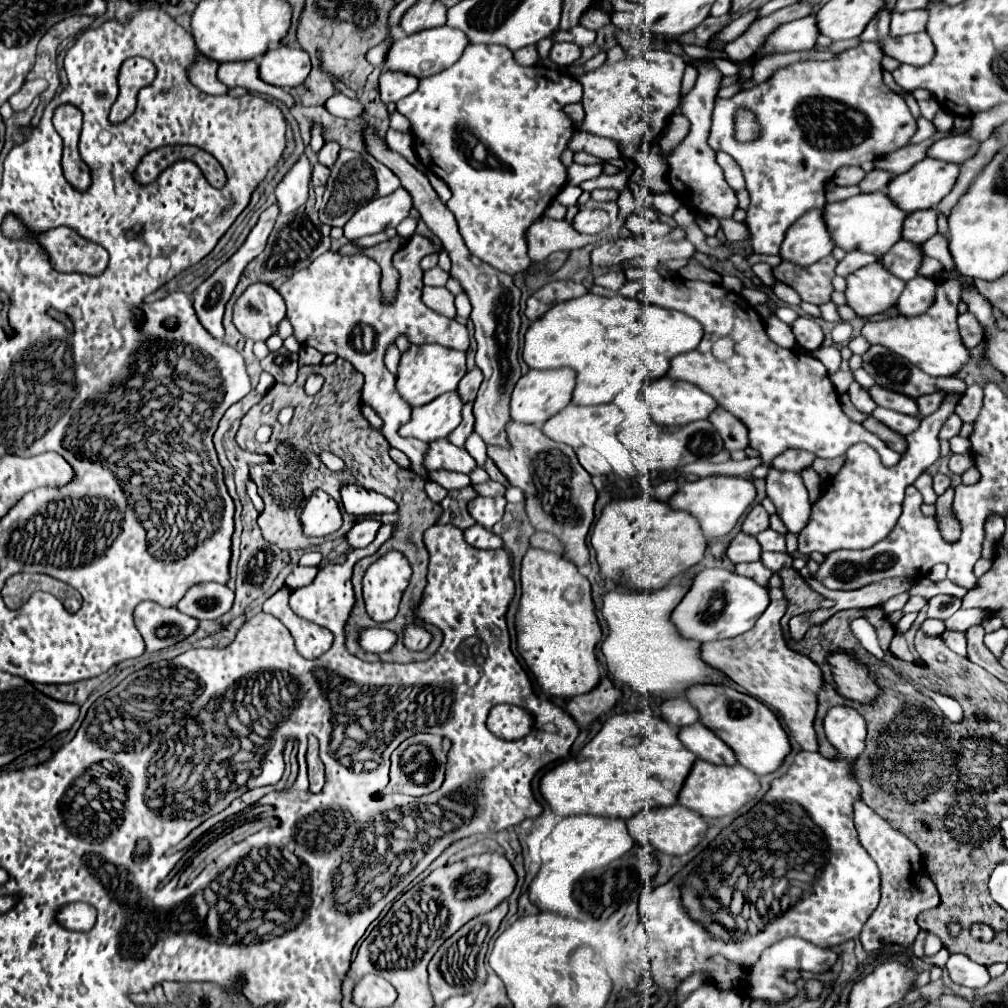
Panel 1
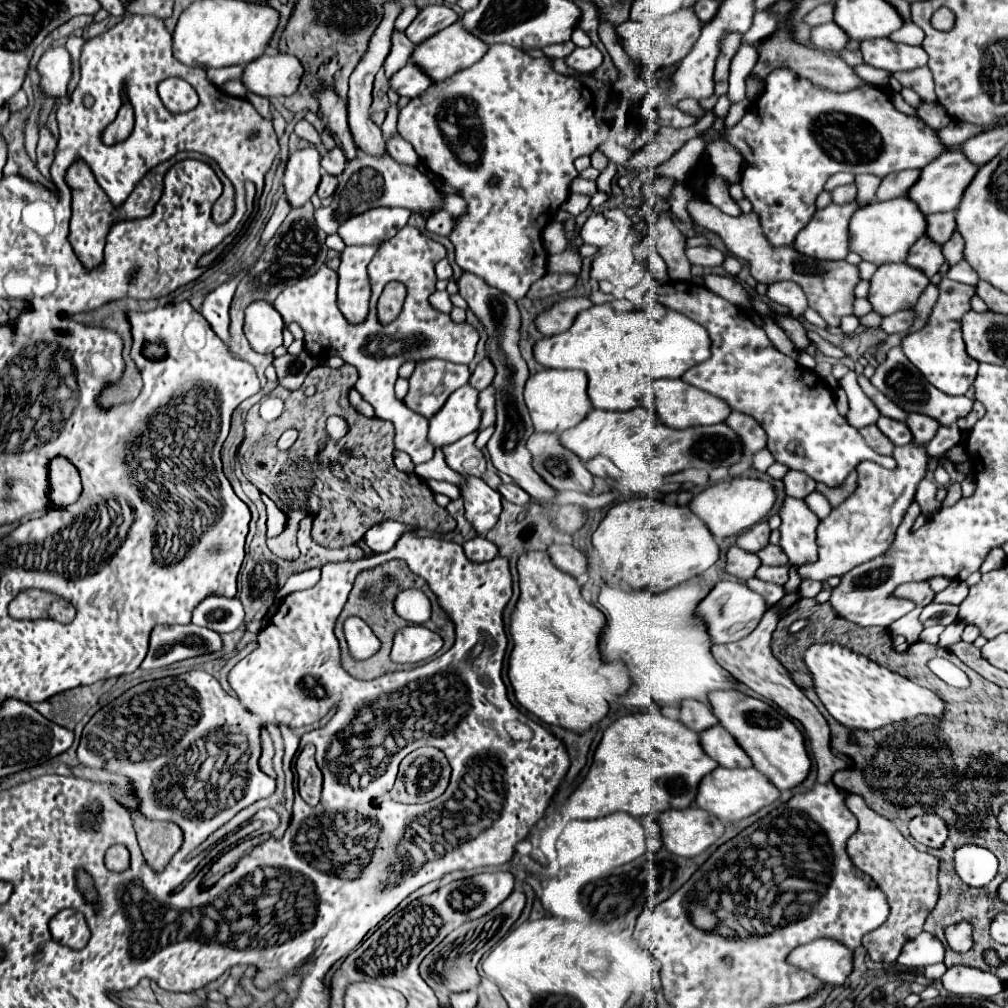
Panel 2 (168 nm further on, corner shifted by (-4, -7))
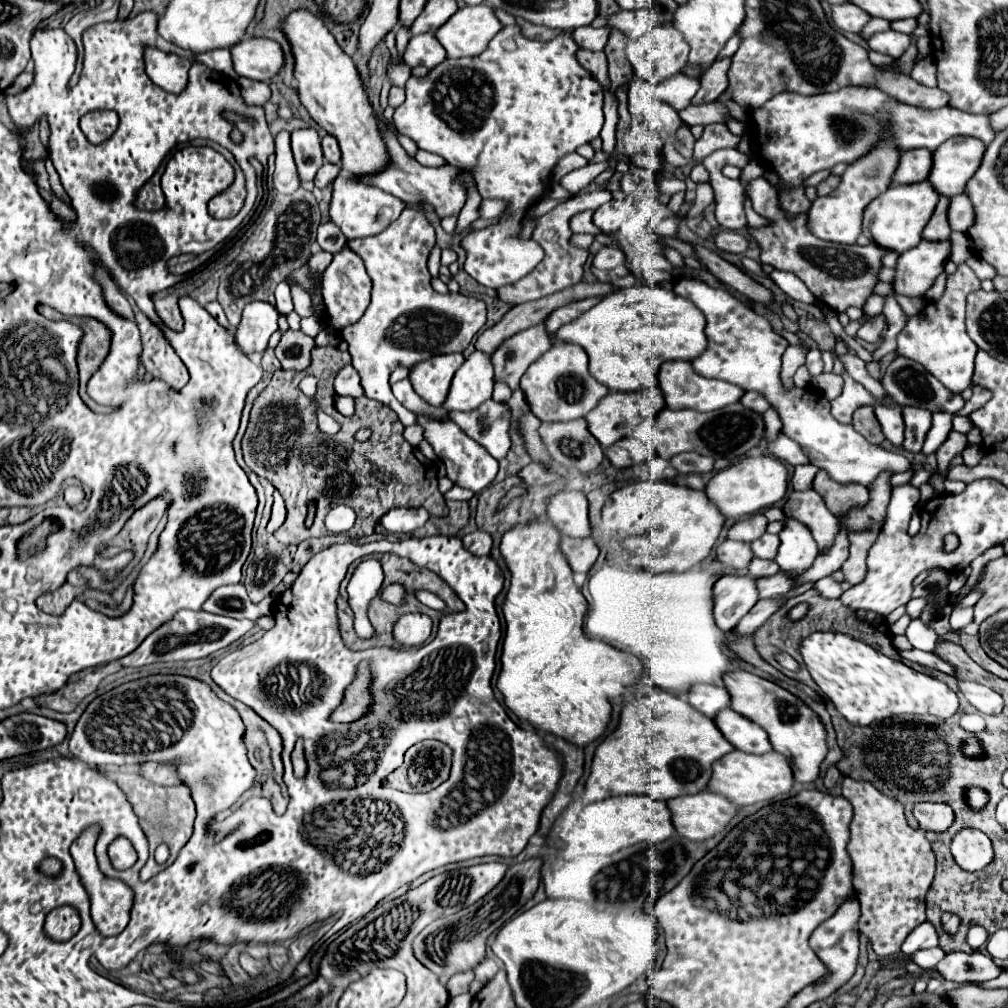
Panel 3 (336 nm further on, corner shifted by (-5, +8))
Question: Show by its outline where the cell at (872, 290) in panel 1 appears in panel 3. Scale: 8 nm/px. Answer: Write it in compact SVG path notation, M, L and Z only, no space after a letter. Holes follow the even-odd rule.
M922 240L918 246L902 252L896 264L894 288L898 294L924 296L938 274L944 272L944 262L950 256L950 240Z

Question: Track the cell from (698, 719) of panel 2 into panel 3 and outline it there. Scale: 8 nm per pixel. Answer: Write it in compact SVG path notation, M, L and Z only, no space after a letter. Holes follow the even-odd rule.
M694 684L688 692L688 702L698 708L702 714L714 718L720 710L730 706L730 694L722 686L712 684Z

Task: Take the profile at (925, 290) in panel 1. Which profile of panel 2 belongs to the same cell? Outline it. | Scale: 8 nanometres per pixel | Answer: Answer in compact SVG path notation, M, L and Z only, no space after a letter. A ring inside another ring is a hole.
M913 307L897 311L897 313L889 315L889 317L883 317L881 329L885 329L887 333L903 333L903 331L907 331L907 329L913 327L915 317L917 317L917 313L915 313Z

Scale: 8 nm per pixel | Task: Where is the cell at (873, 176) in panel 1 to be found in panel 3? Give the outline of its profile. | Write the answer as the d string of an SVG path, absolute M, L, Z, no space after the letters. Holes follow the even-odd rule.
M926 148L908 150L902 154L898 172L894 174L894 184L912 184L928 180L932 168L932 152Z

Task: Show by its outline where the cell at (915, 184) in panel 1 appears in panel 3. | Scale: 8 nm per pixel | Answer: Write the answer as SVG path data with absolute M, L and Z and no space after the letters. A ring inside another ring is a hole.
M956 136L946 140L946 144L934 152L934 166L928 178L934 188L938 188L938 194L950 198L962 194L966 182L982 162L984 150L986 146L978 138Z

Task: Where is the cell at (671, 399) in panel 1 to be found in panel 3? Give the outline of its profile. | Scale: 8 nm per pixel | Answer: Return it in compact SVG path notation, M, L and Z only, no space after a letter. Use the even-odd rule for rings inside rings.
M664 362L660 368L660 388L664 392L668 408L694 408L698 412L712 412L724 408L726 404L734 404L744 396L744 390L734 384L722 380L710 380L696 374L690 362Z

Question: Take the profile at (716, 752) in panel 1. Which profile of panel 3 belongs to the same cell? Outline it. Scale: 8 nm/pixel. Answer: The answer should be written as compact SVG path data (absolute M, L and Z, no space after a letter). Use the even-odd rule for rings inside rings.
M732 708L718 712L714 722L716 722L718 730L724 732L726 740L738 750L752 752L752 754L764 754L764 752L772 750L768 734L758 724L754 724L746 716L734 712Z

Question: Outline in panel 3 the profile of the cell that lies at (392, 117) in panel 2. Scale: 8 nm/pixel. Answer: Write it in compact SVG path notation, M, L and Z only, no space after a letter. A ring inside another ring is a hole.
M407 64L389 65L387 70L387 79L392 80L394 86L404 86L404 82L411 76L412 68Z

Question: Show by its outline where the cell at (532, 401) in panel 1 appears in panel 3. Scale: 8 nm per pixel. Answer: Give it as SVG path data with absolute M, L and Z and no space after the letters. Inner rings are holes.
M554 340L552 348L538 358L526 374L522 376L520 388L530 404L530 410L542 422L554 420L576 420L584 418L610 390L596 382L588 370L588 354L578 344L566 344L562 340Z

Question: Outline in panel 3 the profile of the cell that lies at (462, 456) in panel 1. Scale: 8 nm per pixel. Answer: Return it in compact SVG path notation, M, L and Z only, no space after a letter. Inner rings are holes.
M490 398L470 412L452 410L448 416L496 460L504 458L510 450L510 406L506 402Z

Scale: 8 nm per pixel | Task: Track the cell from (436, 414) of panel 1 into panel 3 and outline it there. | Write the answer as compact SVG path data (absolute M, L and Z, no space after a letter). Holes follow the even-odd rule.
M474 350L454 374L452 388L444 402L444 408L462 412L478 408L482 400L488 400L492 396L492 386L494 386L494 368L490 354Z

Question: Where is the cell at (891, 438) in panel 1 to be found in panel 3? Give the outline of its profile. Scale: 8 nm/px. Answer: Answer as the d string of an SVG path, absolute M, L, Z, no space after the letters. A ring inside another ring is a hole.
M860 406L856 412L854 412L854 422L852 422L854 430L858 434L862 434L868 442L872 444L882 444L884 442L884 436L882 436L882 430L880 430L880 424L874 416L874 408L872 406Z

